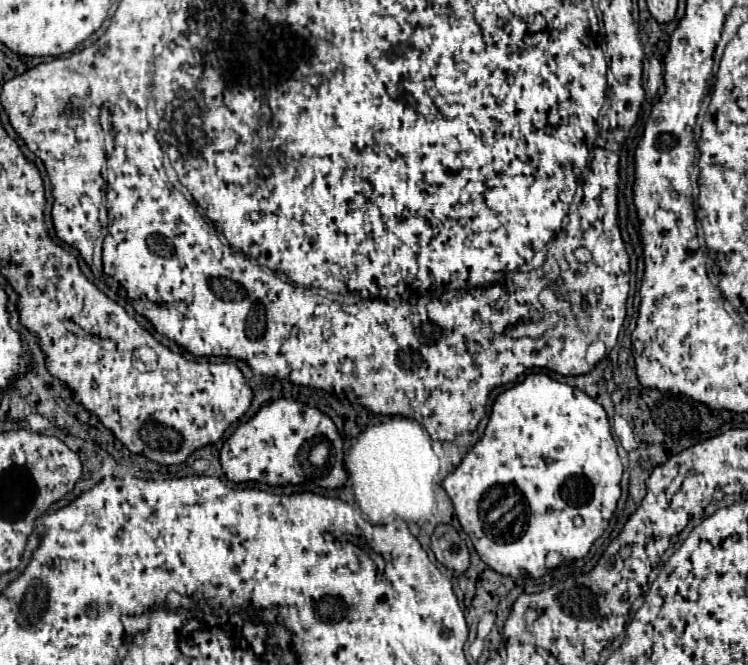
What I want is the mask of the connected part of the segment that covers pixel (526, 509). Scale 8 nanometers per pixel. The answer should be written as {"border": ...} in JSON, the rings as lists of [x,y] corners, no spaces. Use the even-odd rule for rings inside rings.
{"border":[[[532,373],[522,383],[514,385],[512,389],[508,389],[496,397],[484,437],[472,447],[472,451],[468,451],[468,455],[462,459],[460,467],[442,481],[442,487],[448,493],[448,497],[452,499],[458,521],[460,521],[462,529],[468,533],[468,537],[472,539],[476,553],[490,569],[494,569],[500,575],[508,575],[508,577],[518,577],[518,569],[526,569],[530,573],[530,577],[540,579],[548,573],[544,559],[550,551],[558,551],[566,559],[586,557],[586,553],[590,551],[594,541],[602,535],[602,523],[608,523],[608,519],[612,517],[612,513],[616,509],[616,503],[620,499],[620,479],[622,479],[622,463],[620,463],[620,457],[616,451],[616,441],[610,433],[610,423],[608,423],[608,417],[606,417],[606,411],[602,409],[602,405],[598,405],[594,399],[590,399],[584,391],[580,391],[576,387],[558,383],[544,373]]]}

